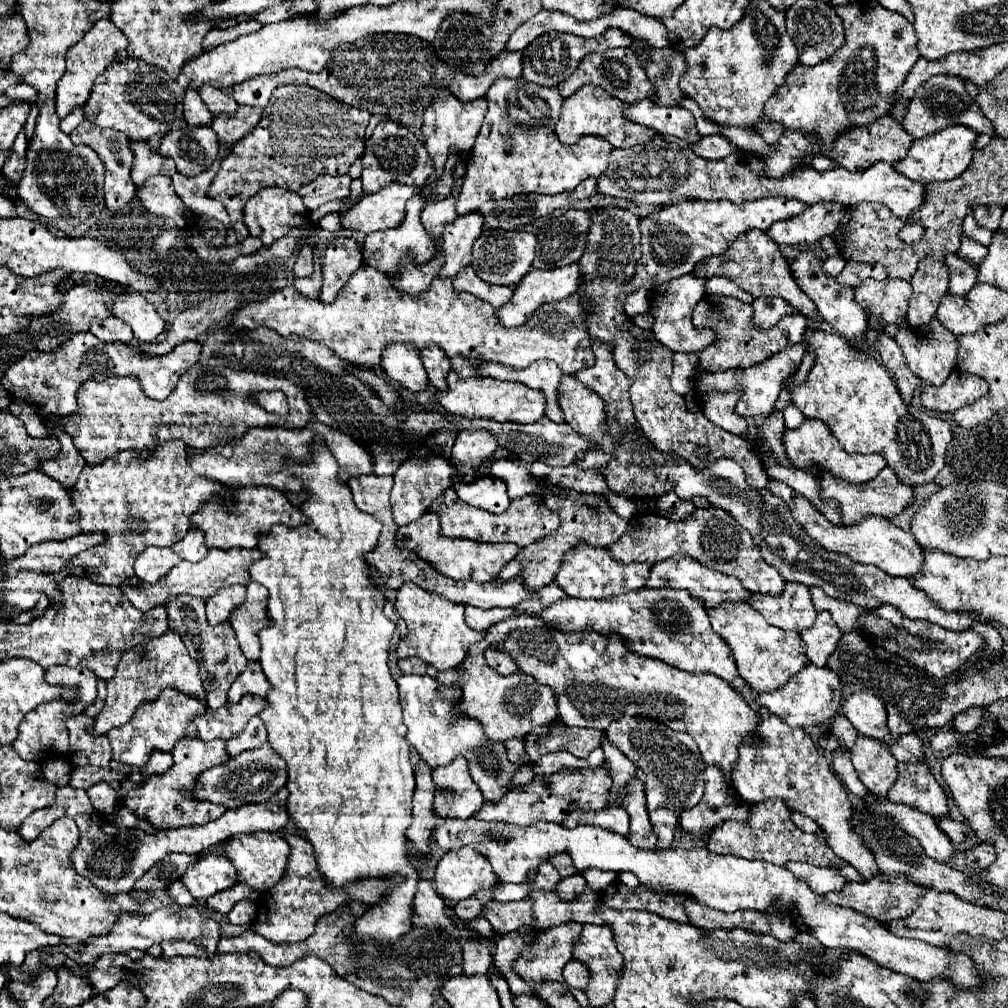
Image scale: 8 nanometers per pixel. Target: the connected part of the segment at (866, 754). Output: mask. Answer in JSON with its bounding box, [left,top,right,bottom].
[850,734,898,796]

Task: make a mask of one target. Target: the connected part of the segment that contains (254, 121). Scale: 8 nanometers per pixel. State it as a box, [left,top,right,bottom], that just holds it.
[212,106,262,146]

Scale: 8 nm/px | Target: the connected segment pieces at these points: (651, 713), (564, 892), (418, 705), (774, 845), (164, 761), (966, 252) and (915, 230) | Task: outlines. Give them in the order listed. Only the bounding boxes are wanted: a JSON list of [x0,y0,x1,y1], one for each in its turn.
[[498,630,758,780],[555,876,586,901],[398,674,516,800],[706,800,862,882],[142,752,172,776],[958,234,988,264],[900,222,924,242]]

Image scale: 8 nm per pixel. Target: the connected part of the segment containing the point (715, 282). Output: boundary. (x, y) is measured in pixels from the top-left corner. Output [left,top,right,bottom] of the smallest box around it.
[706,278,754,304]

